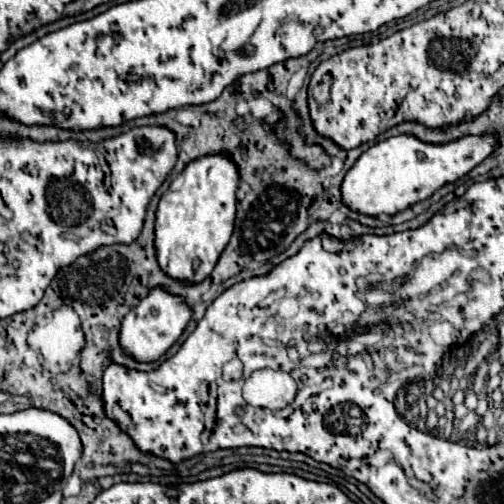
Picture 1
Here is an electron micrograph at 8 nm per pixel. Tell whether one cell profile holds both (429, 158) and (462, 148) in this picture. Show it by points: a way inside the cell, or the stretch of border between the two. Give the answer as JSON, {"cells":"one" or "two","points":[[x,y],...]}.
{"cells":"one","points":[[446,154]]}

